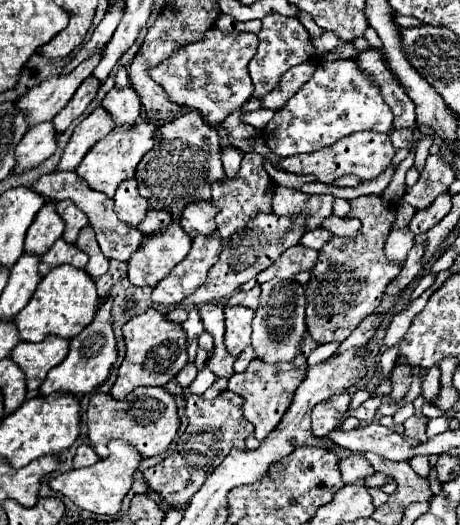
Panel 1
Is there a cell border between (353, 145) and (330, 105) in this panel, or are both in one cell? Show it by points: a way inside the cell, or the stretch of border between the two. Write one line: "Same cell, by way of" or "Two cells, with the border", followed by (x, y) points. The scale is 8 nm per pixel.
Two cells, with the border (281, 158), (317, 152), (336, 145), (336, 142), (339, 142), (342, 138), (363, 131), (389, 134)

